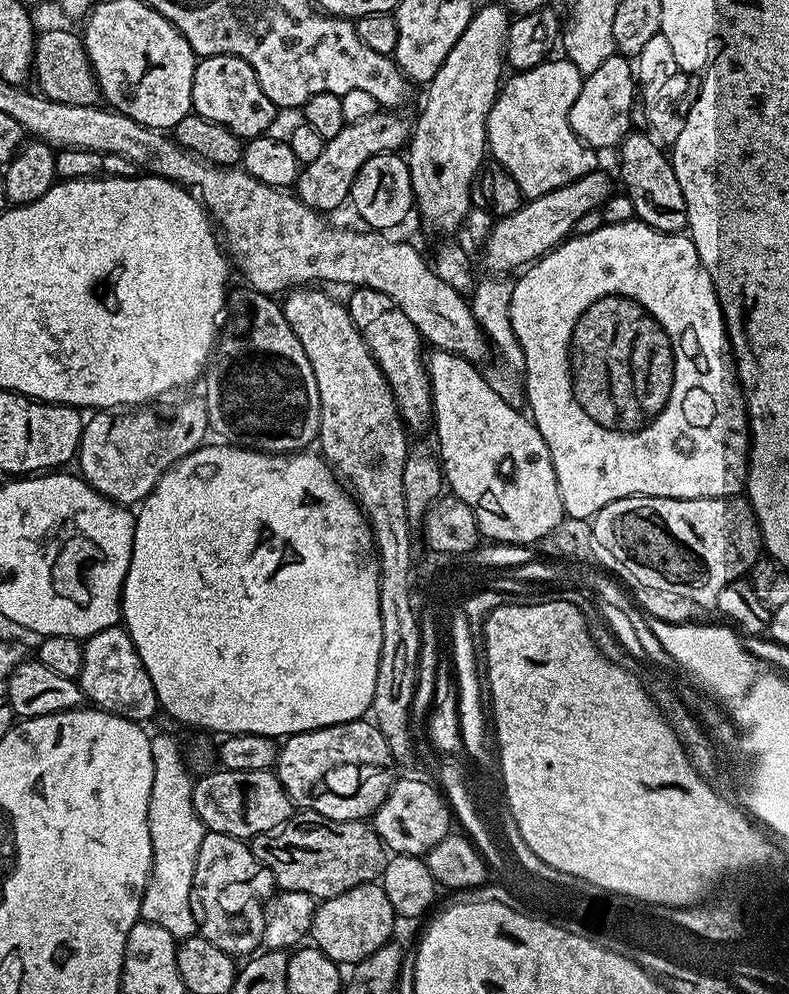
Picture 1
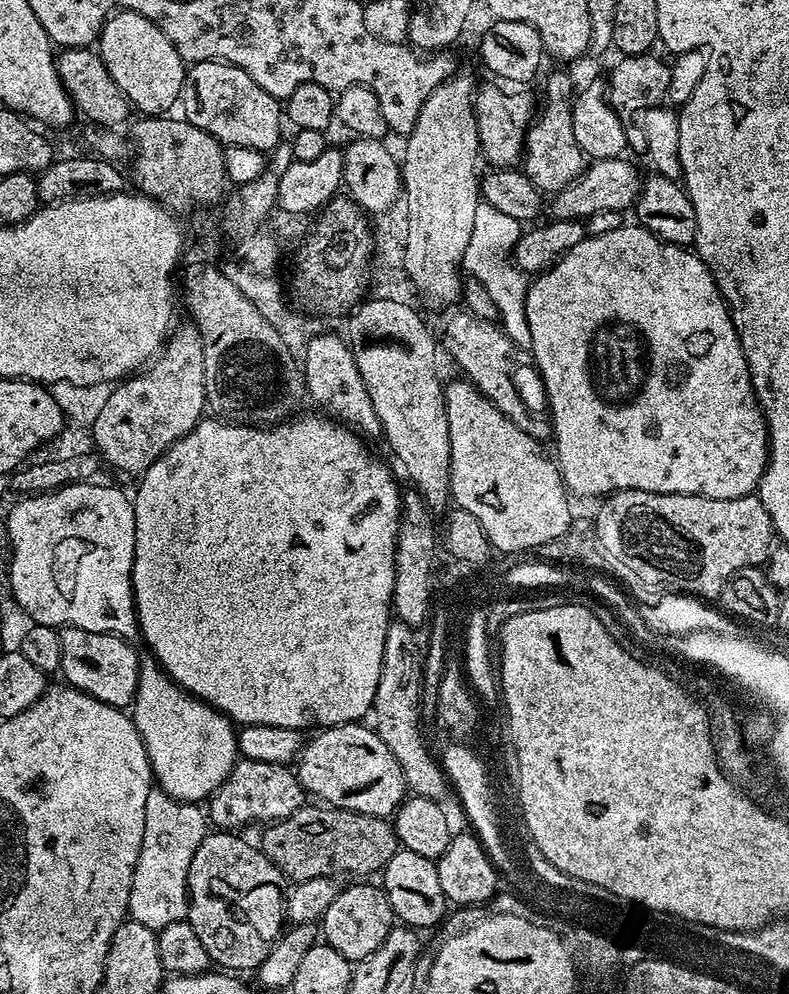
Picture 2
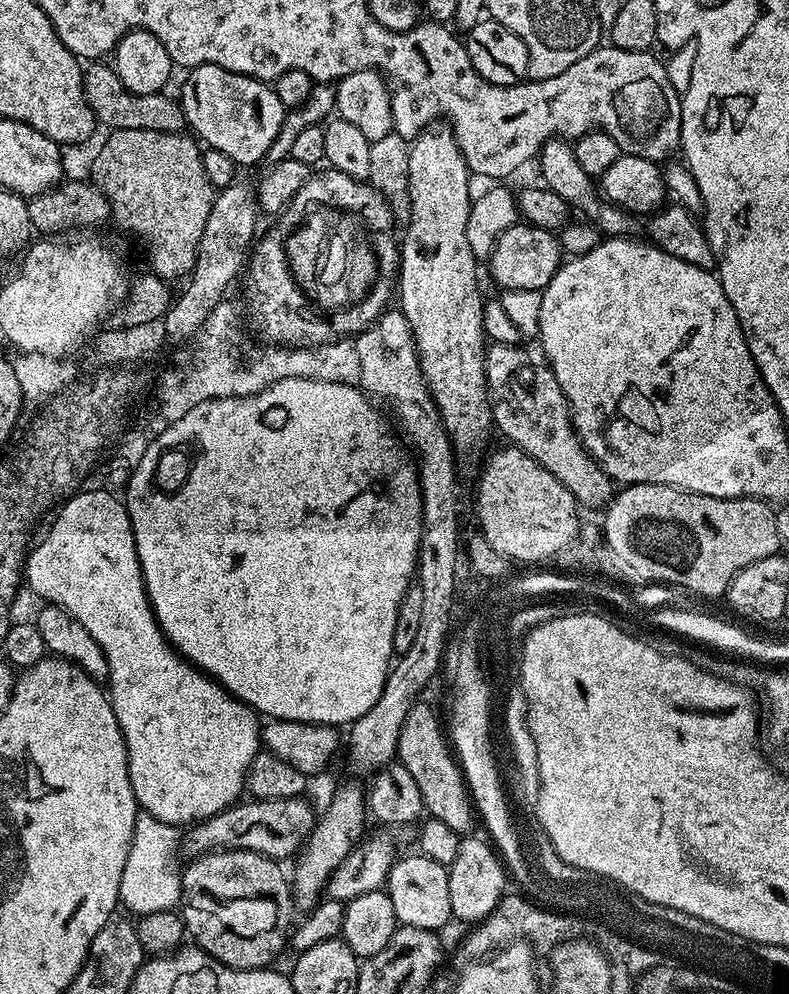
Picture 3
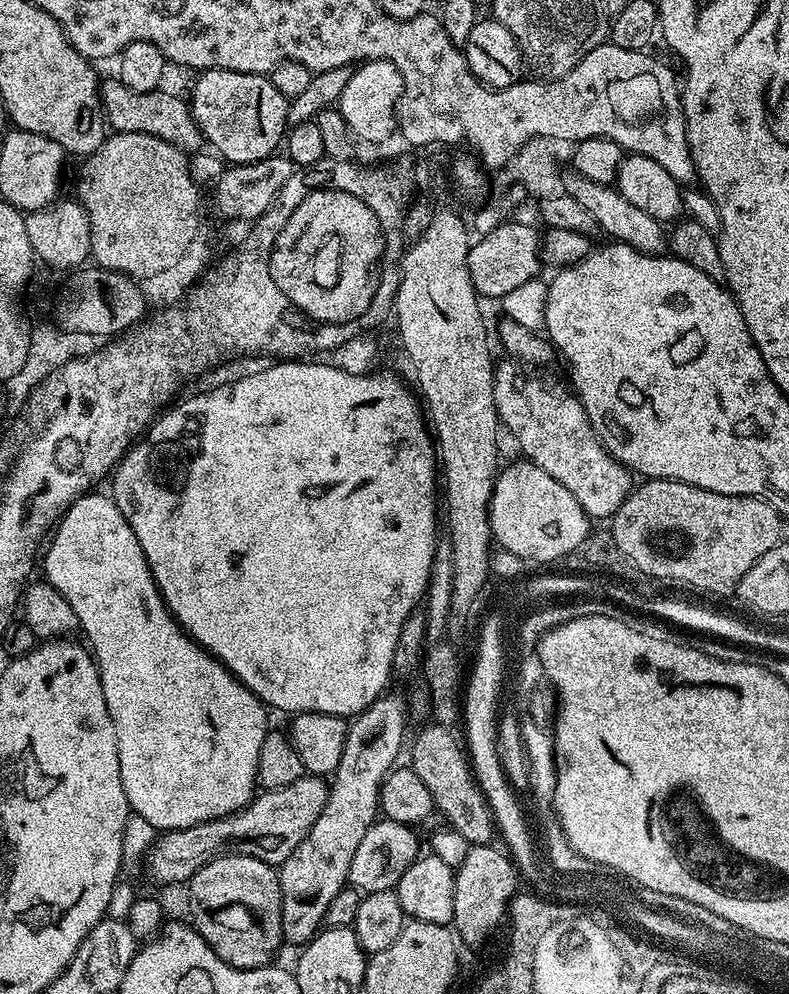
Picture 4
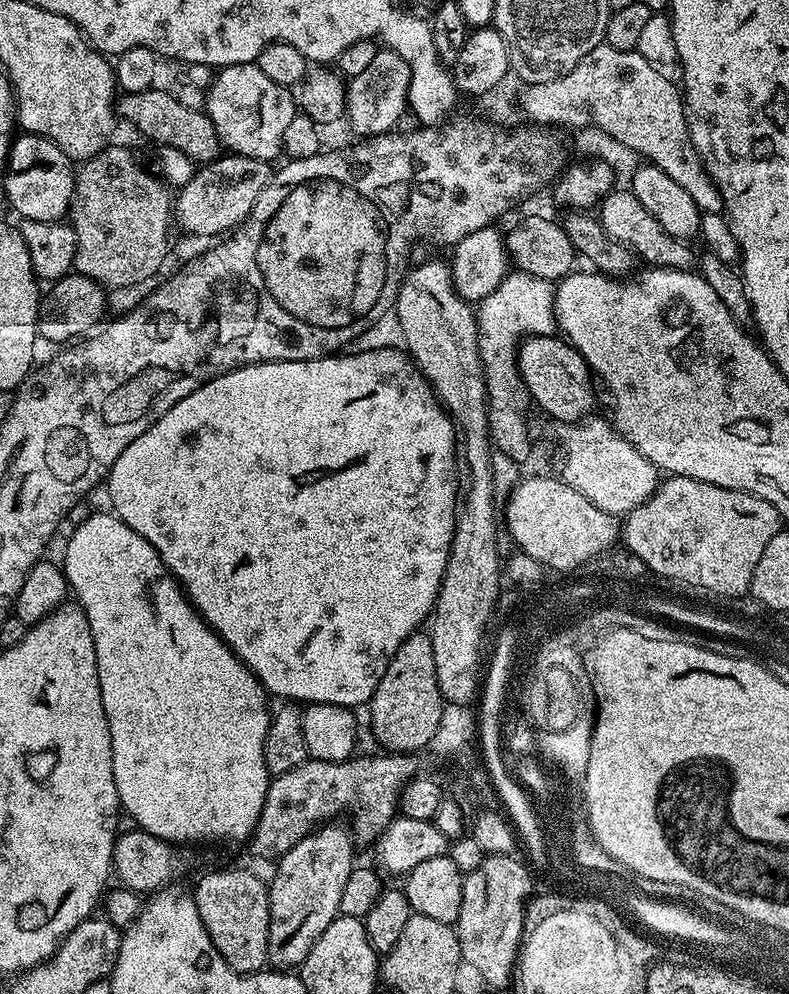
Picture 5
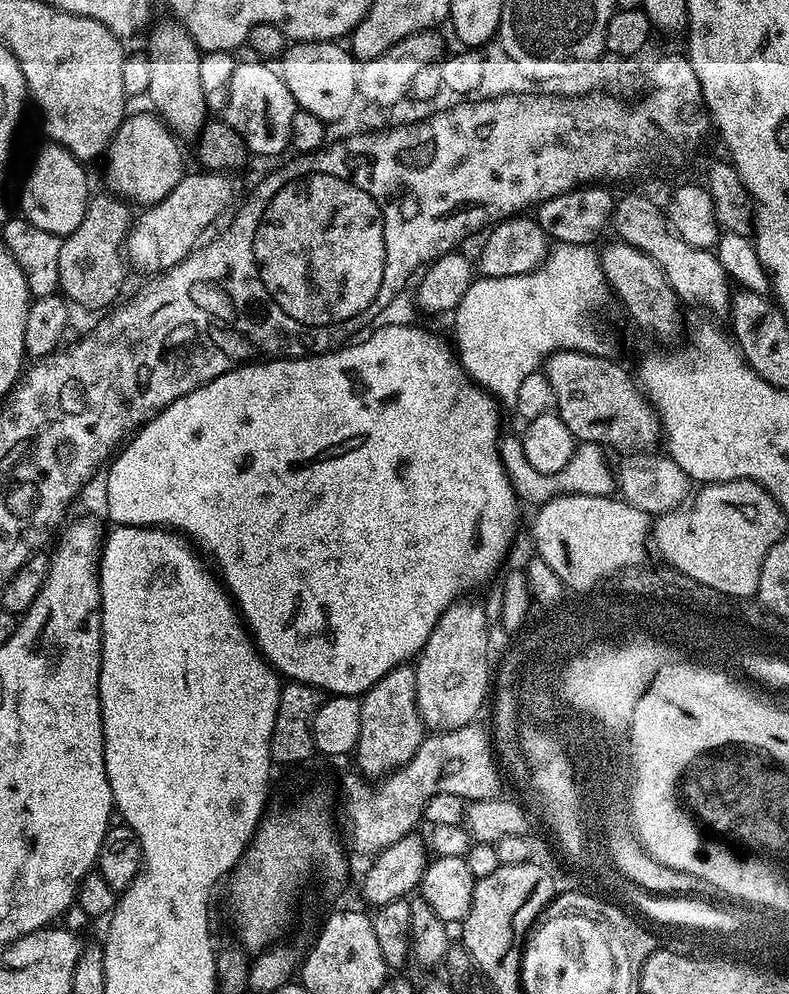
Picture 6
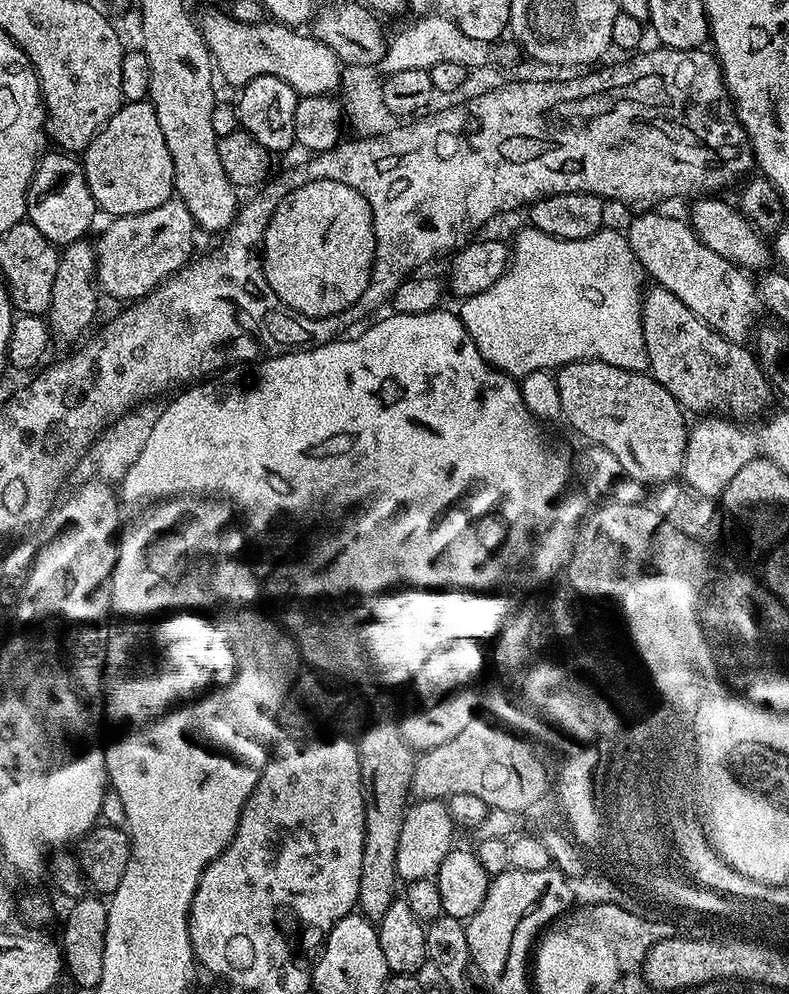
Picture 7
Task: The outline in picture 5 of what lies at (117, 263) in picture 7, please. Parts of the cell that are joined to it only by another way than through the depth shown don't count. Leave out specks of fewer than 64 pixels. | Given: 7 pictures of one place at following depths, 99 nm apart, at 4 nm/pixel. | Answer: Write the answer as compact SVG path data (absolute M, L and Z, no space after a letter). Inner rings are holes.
M235 154L221 155L201 168L204 168L201 172L200 169L193 171L190 182L179 189L174 200L174 220L179 227L180 224L184 227L185 233L214 236L231 233L243 224L274 171L269 161Z

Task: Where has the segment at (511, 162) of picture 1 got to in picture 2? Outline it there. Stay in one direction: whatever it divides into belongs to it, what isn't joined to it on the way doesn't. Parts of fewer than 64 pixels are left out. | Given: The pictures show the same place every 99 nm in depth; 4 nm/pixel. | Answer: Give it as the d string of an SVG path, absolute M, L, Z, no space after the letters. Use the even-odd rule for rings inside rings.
M564 72L554 73L544 88L544 96L548 99L548 109L541 116L539 113L533 119L528 134L524 138L522 171L530 178L534 187L540 189L541 193L555 194L579 178L585 170L586 157L579 149L571 125L570 101L574 96L571 78Z

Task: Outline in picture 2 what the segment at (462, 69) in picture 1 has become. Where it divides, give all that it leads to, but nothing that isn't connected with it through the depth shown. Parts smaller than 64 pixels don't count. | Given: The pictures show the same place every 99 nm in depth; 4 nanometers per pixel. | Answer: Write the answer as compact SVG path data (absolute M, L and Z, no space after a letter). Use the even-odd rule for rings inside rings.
M454 74L439 84L418 114L418 122L408 135L408 145L402 157L403 191L408 196L406 211L409 216L409 234L406 241L405 270L411 287L421 288L432 300L452 304L462 296L462 261L473 232L474 213L482 202L481 177L476 177L476 163L481 163L474 84L468 76Z

